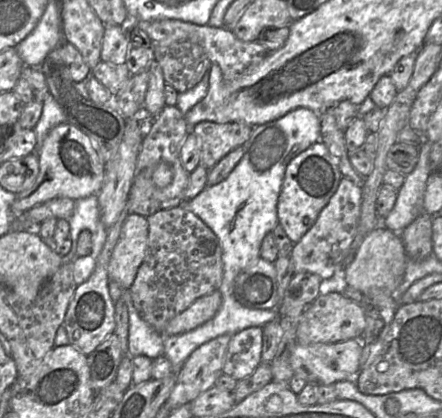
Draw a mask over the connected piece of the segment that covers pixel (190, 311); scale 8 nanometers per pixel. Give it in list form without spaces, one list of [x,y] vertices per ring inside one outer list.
[[[217,290],[195,300],[186,310],[168,322],[161,335],[164,337],[191,331],[212,319],[222,303]]]

